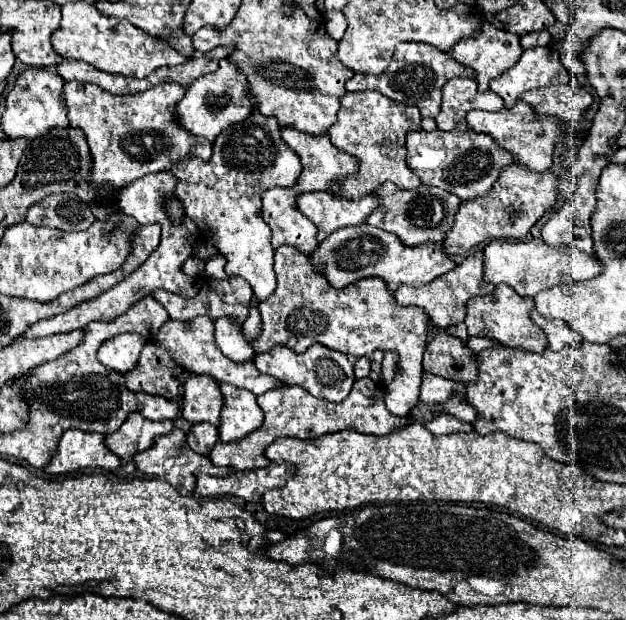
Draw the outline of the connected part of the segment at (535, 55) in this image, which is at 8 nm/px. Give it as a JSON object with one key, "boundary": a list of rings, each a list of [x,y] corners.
{"boundary":[[[548,47],[526,49],[518,63],[490,81],[490,89],[504,99],[504,107],[512,107],[524,91],[570,83],[570,75],[560,61],[560,53]]]}

